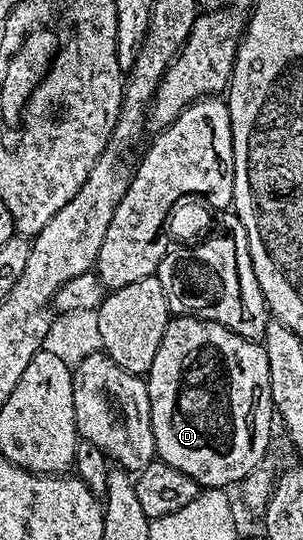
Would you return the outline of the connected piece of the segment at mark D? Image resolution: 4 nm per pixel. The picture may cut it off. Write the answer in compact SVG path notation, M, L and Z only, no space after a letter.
M174 317L166 326L164 337L160 341L160 349L156 349L156 361L152 361L150 374L145 376L148 397L150 398L150 428L154 434L154 450L161 462L172 465L180 473L188 473L199 488L229 488L229 483L241 484L257 469L263 466L266 450L270 447L270 426L276 423L276 408L270 400L270 374L268 373L268 357L265 346L253 339L245 339L232 333L224 325L213 323L207 319L193 317Z

